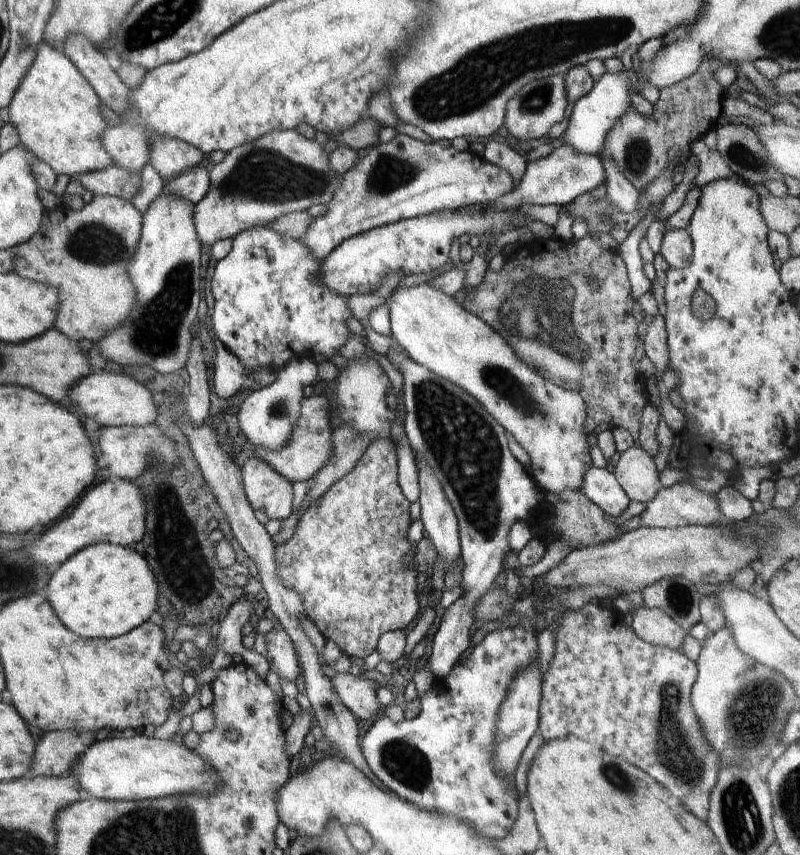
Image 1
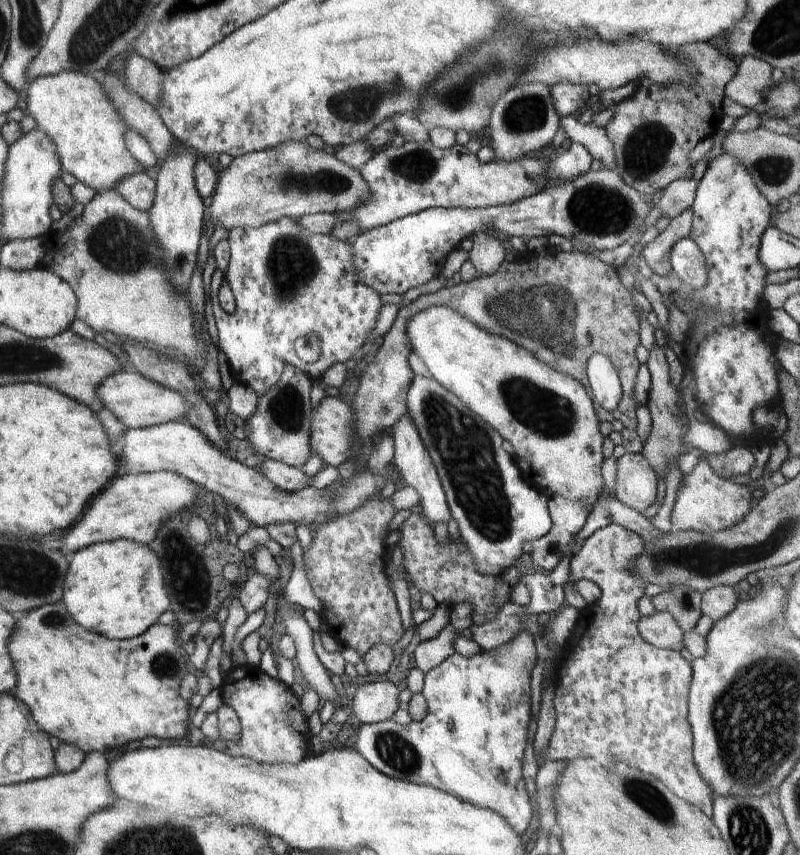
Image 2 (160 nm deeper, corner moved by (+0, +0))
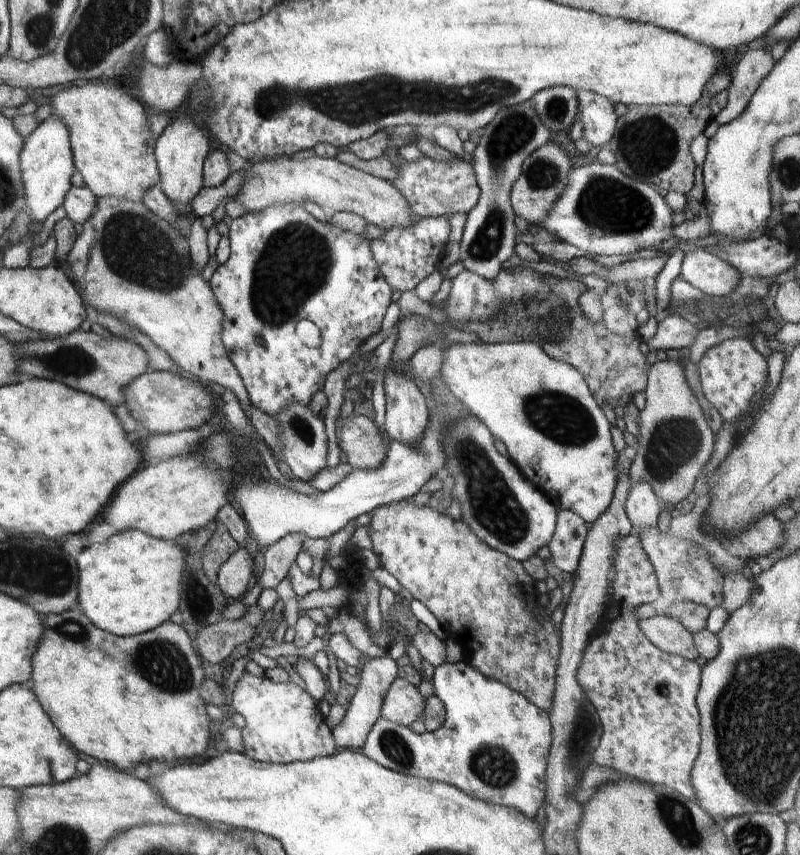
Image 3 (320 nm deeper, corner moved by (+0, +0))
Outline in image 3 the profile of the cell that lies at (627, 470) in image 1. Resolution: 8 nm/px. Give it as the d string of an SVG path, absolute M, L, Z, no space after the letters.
M637 481L632 484L625 502L627 517L634 529L653 529L658 526L662 504L647 482Z

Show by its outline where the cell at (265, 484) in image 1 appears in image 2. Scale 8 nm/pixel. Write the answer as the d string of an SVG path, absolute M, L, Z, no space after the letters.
M266 459L256 469L262 471L268 480L288 492L312 487L312 481L314 480L314 475L306 475L296 467L291 467L274 459Z

